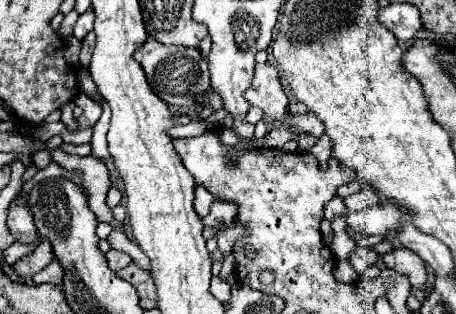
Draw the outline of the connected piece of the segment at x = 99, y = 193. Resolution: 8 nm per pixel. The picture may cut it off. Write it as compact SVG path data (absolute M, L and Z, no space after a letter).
M54 148L52 150L52 160L56 164L60 164L62 168L66 170L78 170L84 174L84 188L86 188L86 196L88 196L88 204L90 204L90 210L96 214L96 218L100 222L108 222L112 224L114 228L120 228L124 230L114 218L112 218L112 210L106 206L106 192L108 188L112 186L110 184L110 178L108 178L108 168L104 162L100 162L98 158L94 156L86 156L86 158L80 158L80 156L70 156L70 154L64 154L62 150Z

